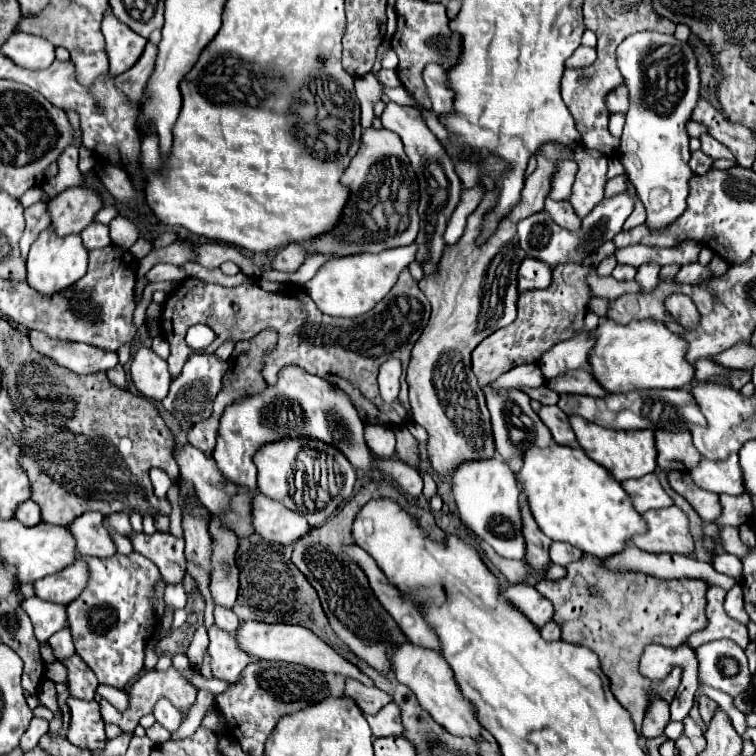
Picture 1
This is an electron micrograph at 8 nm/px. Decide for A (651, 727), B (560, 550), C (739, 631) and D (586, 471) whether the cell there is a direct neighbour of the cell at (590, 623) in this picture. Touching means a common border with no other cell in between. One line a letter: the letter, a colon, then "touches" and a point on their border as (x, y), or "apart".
A: touches (647, 705)
B: touches (575, 561)
C: touches (705, 614)
D: touches (593, 556)

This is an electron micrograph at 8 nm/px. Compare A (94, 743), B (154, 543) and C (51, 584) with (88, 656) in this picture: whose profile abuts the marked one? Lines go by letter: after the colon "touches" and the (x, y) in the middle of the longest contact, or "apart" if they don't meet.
A: apart
B: touches (151, 562)
C: touches (88, 579)

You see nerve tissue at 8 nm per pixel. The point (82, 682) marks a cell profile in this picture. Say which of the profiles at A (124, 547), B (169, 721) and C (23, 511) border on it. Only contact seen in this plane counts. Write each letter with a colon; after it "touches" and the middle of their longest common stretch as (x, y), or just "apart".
A: apart
B: apart
C: apart

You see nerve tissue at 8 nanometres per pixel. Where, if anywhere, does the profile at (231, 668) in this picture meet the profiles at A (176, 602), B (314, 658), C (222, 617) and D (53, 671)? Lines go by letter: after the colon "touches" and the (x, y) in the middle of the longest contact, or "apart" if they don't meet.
A: apart
B: touches (243, 649)
C: touches (224, 630)
D: apart

